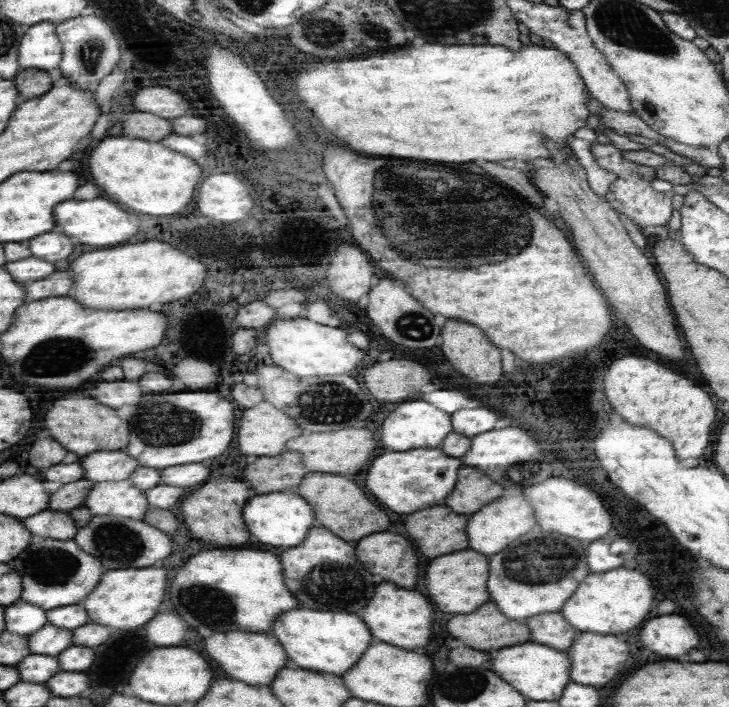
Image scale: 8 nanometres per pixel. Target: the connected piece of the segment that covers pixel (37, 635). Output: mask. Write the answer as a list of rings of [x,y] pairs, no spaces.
[[[50,623],[27,637],[28,646],[34,654],[58,656],[74,644],[73,630]]]

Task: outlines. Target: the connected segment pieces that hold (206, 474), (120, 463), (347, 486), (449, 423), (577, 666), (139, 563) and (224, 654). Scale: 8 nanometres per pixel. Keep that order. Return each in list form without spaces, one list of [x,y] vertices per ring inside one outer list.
[[[183,464],[169,466],[160,470],[161,484],[180,488],[198,488],[202,486],[210,476],[212,470],[204,464]]]
[[[92,452],[92,456],[82,458],[86,470],[84,478],[92,482],[116,483],[130,480],[132,472],[138,468],[138,460],[126,452]]]
[[[314,472],[297,490],[300,490],[300,496],[304,496],[306,500],[312,500],[312,508],[316,508],[316,516],[320,516],[322,526],[332,528],[331,531],[336,532],[336,536],[344,536],[344,540],[348,542],[360,540],[380,530],[384,532],[392,526],[388,514],[384,510],[380,512],[380,506],[374,504],[374,500],[358,484],[354,484],[354,480]]]
[[[417,398],[413,401],[406,401],[406,404],[398,406],[392,414],[388,414],[380,428],[380,440],[386,450],[394,452],[406,452],[417,448],[441,447],[443,440],[454,430],[454,421],[451,414],[444,412],[428,401]]]
[[[580,632],[568,656],[572,656],[572,682],[586,686],[604,686],[630,658],[630,646],[614,635]]]
[[[93,515],[92,520],[82,528],[79,528],[74,541],[79,544],[84,552],[92,553],[103,566],[108,569],[119,568],[148,568],[154,562],[164,560],[172,552],[172,540],[168,533],[148,524],[144,520],[134,520],[121,516]]]
[[[216,632],[210,638],[204,638],[204,650],[208,658],[212,658],[228,676],[238,678],[246,684],[272,684],[278,670],[286,668],[288,656],[282,648],[282,644],[268,634],[256,634],[256,632]]]

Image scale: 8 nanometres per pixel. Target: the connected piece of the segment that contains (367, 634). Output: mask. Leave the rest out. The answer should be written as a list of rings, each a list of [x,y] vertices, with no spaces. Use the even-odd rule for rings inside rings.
[[[302,608],[284,612],[284,616],[276,620],[274,636],[284,644],[284,648],[288,648],[288,656],[292,656],[296,666],[342,676],[360,660],[360,654],[366,652],[370,642],[376,641],[372,640],[374,634],[370,630],[366,622],[360,622],[360,616],[352,612],[322,612]]]

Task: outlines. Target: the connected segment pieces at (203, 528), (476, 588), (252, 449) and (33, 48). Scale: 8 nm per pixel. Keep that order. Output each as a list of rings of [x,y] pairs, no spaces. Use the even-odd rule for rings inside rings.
[[[214,476],[202,488],[194,490],[184,504],[180,506],[180,514],[188,530],[202,542],[212,542],[216,546],[244,546],[250,538],[246,522],[242,518],[242,508],[250,500],[250,486],[228,478],[228,476]]]
[[[476,550],[454,552],[448,556],[440,556],[432,560],[432,568],[428,566],[424,572],[426,578],[426,594],[436,604],[438,610],[448,614],[470,614],[478,606],[490,600],[486,580],[488,580],[488,559],[484,553]]]
[[[268,402],[248,408],[240,416],[236,431],[238,450],[254,456],[278,456],[286,452],[286,442],[302,435],[297,420]]]
[[[43,22],[29,26],[19,46],[22,69],[59,68],[63,58],[63,43],[59,39],[57,24]]]

